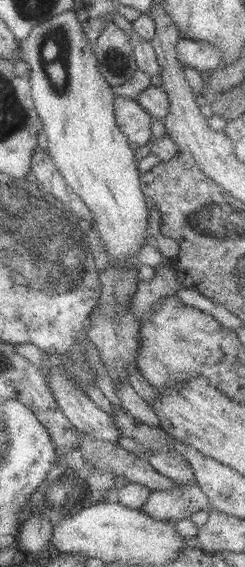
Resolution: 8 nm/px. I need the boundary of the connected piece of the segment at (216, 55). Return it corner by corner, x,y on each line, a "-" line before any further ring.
182,38
177,43
177,56
185,67
205,73
223,65
222,52
210,42

